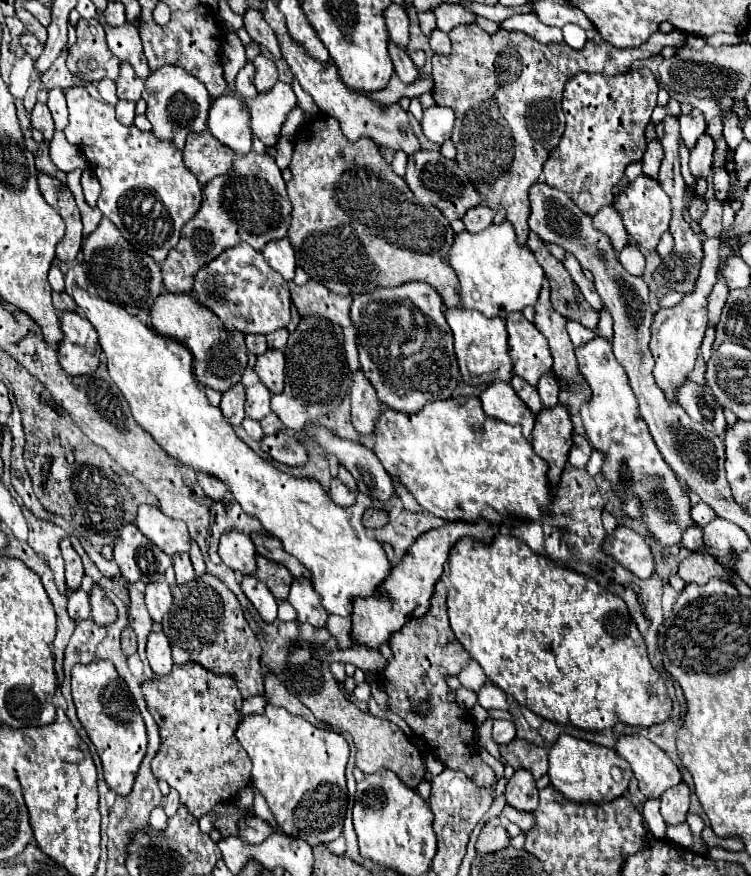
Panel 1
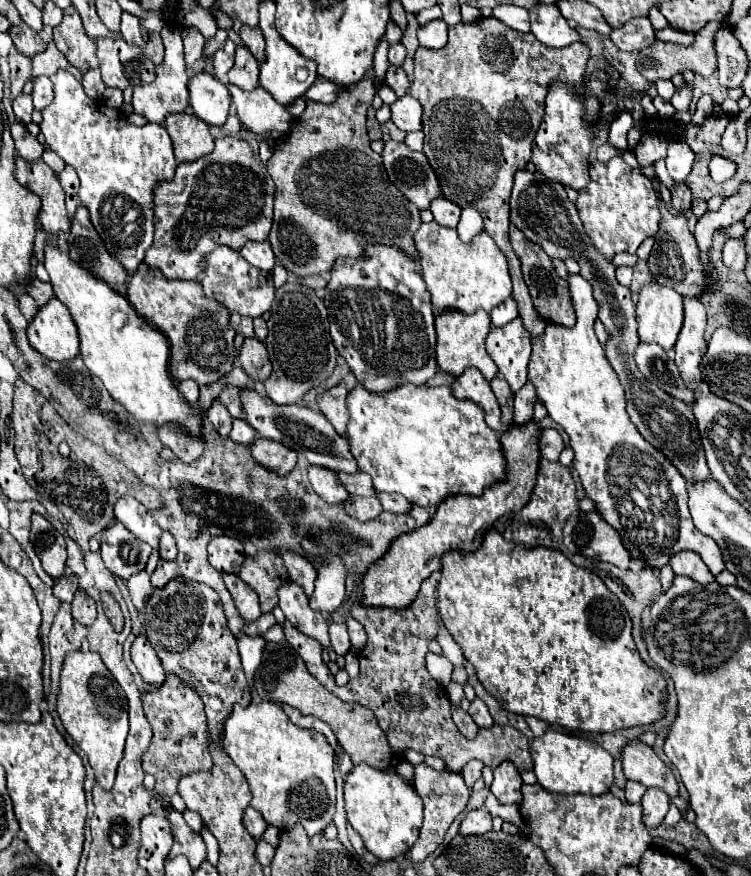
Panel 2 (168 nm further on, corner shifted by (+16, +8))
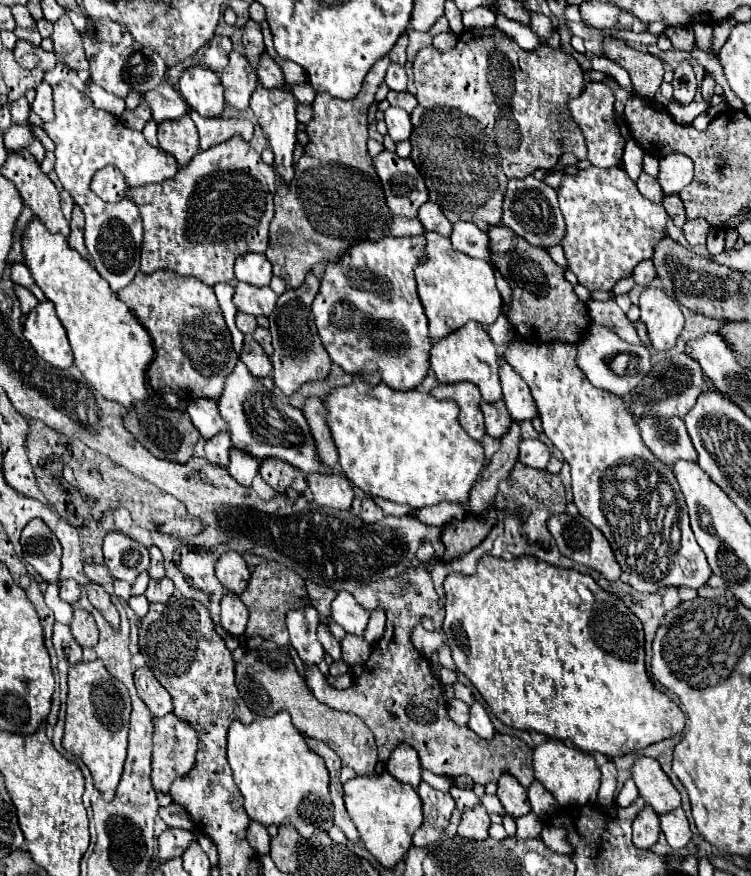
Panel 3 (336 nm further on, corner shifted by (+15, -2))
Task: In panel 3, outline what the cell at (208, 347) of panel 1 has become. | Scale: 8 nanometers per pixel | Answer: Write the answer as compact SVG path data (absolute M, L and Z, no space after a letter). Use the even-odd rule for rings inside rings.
M157 270L153 274L137 272L131 284L117 296L129 306L153 338L155 358L147 370L151 388L169 390L187 400L219 400L225 380L237 364L237 352L233 350L231 332L213 288L205 286L197 278L181 278L171 272Z

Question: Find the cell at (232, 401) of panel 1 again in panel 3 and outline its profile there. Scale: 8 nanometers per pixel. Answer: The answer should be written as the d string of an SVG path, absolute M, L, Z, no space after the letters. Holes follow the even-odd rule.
M219 432L217 436L213 436L213 440L207 440L205 444L205 458L213 464L219 466L227 466L229 464L229 450L231 450L233 442L229 440L229 432Z

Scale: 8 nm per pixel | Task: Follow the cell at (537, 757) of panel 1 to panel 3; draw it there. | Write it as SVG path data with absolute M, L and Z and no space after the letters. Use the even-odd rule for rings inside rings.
M409 568L405 574L391 580L369 582L355 588L353 598L369 612L375 608L385 612L387 620L383 638L373 646L369 660L361 664L357 676L353 678L353 686L347 690L329 686L327 678L315 664L313 668L305 668L305 680L313 696L329 708L357 714L375 734L381 762L389 760L397 744L409 744L417 750L421 766L433 774L449 778L467 774L477 784L489 784L497 782L499 776L507 772L513 774L521 786L529 786L535 780L531 748L515 736L495 734L495 738L487 742L481 740L471 728L457 726L447 714L443 688L439 680L431 676L429 660L423 658L411 642L411 634L415 626L421 624L423 616L437 616L441 608L431 574L423 568ZM439 770L449 770L449 774L441 774Z

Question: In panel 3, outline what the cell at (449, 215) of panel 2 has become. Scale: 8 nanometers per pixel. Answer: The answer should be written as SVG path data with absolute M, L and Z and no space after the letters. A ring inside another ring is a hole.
M427 202L419 208L419 220L425 226L425 230L437 232L445 238L449 238L449 232L453 230L451 222L447 220L447 216L441 212L441 208L435 202Z

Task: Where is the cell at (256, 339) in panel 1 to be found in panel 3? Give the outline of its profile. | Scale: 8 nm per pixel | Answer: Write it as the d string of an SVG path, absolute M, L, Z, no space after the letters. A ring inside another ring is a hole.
M237 314L237 318L235 318L235 322L237 322L237 328L243 332L243 334L253 334L255 332L255 328L257 328L257 320L255 320L255 316L249 316L249 314Z

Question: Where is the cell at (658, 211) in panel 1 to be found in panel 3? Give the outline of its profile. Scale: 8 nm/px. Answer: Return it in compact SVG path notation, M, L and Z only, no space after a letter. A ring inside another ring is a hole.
M589 166L587 170L581 170L579 176L563 176L563 184L557 190L559 194L559 206L565 216L567 232L563 238L563 250L569 262L571 272L577 276L579 284L583 284L587 290L605 290L611 292L617 280L631 276L633 268L641 262L653 256L653 250L659 240L667 236L667 220L665 208L661 202L651 202L645 198L637 184L627 176L625 170L613 166L613 168L597 168Z

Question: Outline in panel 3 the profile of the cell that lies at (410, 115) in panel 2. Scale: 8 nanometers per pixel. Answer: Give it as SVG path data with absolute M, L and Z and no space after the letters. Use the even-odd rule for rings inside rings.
M387 108L387 116L385 116L387 128L389 128L389 136L395 142L403 142L409 140L411 132L413 132L413 124L411 124L411 116L403 110L403 108Z

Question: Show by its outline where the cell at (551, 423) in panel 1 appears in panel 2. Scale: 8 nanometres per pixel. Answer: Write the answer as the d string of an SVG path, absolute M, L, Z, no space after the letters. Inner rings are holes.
M528 422L524 430L516 430L516 426L510 426L508 432L500 436L502 454L506 458L506 480L496 482L492 486L484 488L482 496L456 496L446 498L440 502L436 512L432 514L430 522L422 528L416 528L410 534L402 534L392 542L388 554L380 558L380 562L372 564L368 574L362 580L362 592L364 592L364 604L368 606L408 606L412 598L416 598L420 584L436 570L440 570L440 560L450 550L464 550L474 552L480 548L484 534L488 530L504 532L512 524L512 518L516 512L526 506L532 486L536 484L536 466L540 460L540 452L536 446L536 436L540 434L540 428L534 422Z

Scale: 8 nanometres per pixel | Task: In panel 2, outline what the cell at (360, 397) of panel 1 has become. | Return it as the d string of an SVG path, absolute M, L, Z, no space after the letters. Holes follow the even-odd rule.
M340 382L338 386L326 390L324 394L318 396L318 406L320 412L330 420L334 430L344 436L346 434L346 424L348 424L348 414L346 414L346 386Z

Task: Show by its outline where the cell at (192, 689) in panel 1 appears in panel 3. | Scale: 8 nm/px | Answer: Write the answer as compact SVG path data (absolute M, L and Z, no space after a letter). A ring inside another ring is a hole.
M167 714L163 718L155 718L155 732L153 732L153 772L151 772L151 780L153 780L153 788L161 790L161 792L169 792L169 786L173 780L187 776L189 770L195 764L195 756L197 756L197 748L199 748L199 740L197 740L197 732L193 726L185 724L185 720L181 720L177 714Z

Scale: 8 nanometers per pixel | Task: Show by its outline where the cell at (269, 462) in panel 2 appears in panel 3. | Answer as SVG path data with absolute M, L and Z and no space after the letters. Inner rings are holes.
M269 458L269 460L261 462L259 474L279 494L285 494L289 488L303 494L305 488L307 488L305 474L301 470L293 468L291 464L285 464L283 460L277 460L277 458Z

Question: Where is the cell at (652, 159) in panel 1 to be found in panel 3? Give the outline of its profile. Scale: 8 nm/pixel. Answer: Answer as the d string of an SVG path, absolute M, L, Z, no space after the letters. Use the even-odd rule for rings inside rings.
M641 172L637 186L639 186L639 192L645 194L649 200L661 200L663 198L663 192L661 192L661 186L657 184L657 178L649 176L647 172Z

